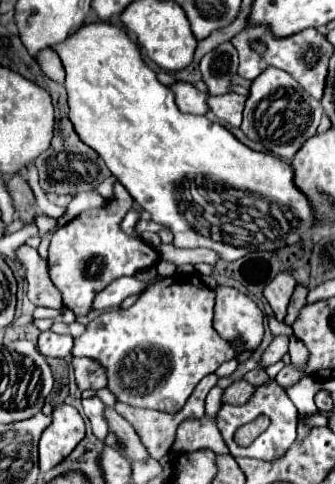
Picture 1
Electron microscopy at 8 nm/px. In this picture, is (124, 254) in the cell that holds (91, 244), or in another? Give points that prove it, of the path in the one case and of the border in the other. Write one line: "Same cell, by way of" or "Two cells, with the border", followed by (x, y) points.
Same cell, by way of (107, 246)

